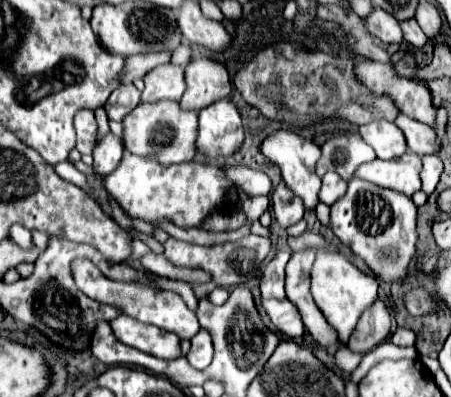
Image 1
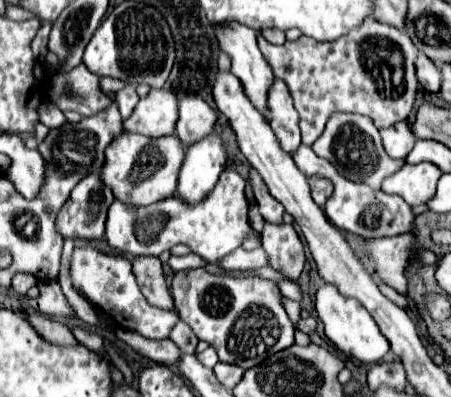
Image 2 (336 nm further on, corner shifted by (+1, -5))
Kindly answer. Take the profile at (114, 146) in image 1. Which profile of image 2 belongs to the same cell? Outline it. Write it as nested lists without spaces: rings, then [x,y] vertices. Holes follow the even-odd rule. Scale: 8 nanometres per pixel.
[[[101,172],[85,176],[71,192],[57,216],[57,230],[75,240],[93,240],[105,234],[107,208],[115,200],[111,188],[105,188]]]

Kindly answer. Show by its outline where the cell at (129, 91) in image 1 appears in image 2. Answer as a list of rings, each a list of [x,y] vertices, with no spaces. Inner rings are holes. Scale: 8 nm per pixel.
[[[127,84],[123,90],[119,90],[119,92],[115,94],[115,100],[117,100],[117,104],[119,104],[121,116],[123,116],[123,118],[129,118],[129,114],[133,112],[133,108],[137,106],[137,100],[139,100],[139,96],[137,96],[137,92],[135,92],[135,86],[133,86],[133,84]]]

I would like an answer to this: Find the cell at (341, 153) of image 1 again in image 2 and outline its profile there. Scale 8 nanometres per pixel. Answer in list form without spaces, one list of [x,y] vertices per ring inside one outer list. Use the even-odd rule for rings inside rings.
[[[339,112],[331,116],[325,126],[325,132],[315,140],[311,148],[317,156],[335,164],[343,176],[347,176],[349,180],[359,180],[363,184],[369,184],[371,188],[379,188],[383,178],[395,174],[405,164],[405,160],[393,160],[387,156],[381,144],[379,130],[375,128],[373,120],[361,114]]]

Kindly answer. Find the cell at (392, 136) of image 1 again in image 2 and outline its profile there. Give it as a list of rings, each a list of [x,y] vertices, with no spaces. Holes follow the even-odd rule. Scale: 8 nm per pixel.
[[[399,122],[391,128],[381,130],[385,152],[395,160],[405,160],[415,144],[415,136],[411,136],[411,130],[407,122]]]

